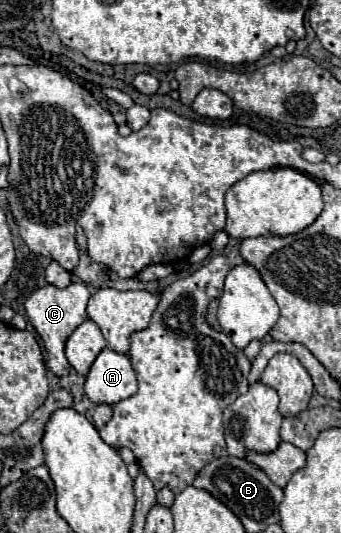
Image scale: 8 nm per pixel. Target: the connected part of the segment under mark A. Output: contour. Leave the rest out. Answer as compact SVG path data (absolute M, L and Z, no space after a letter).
M105 347L89 369L85 381L85 395L97 405L115 405L135 393L137 379L129 355Z

